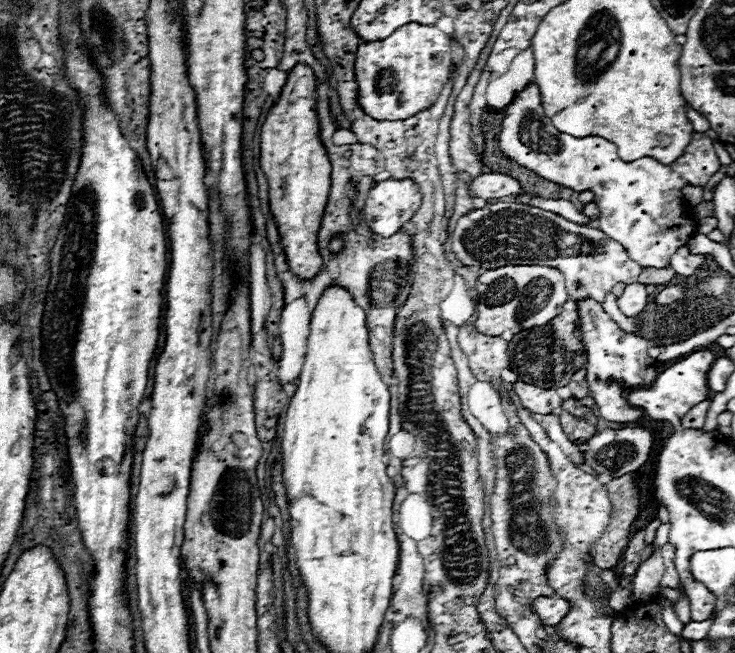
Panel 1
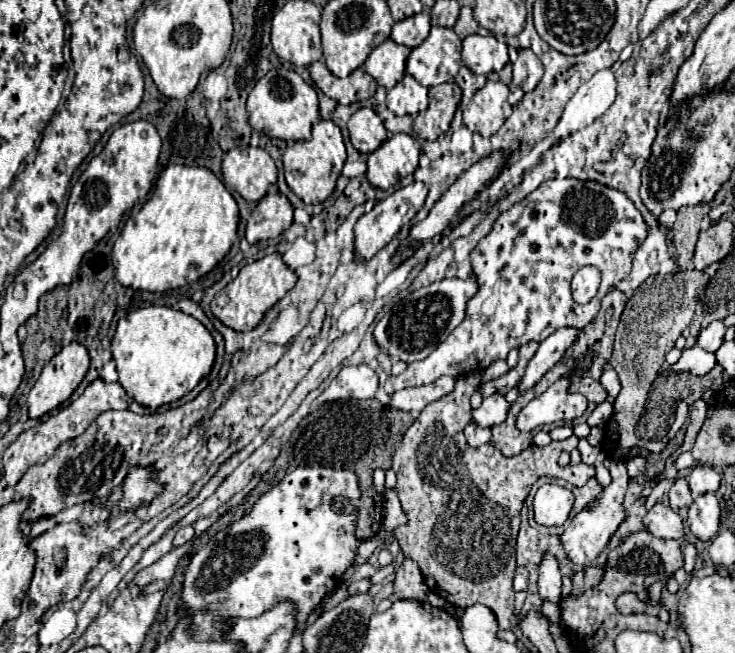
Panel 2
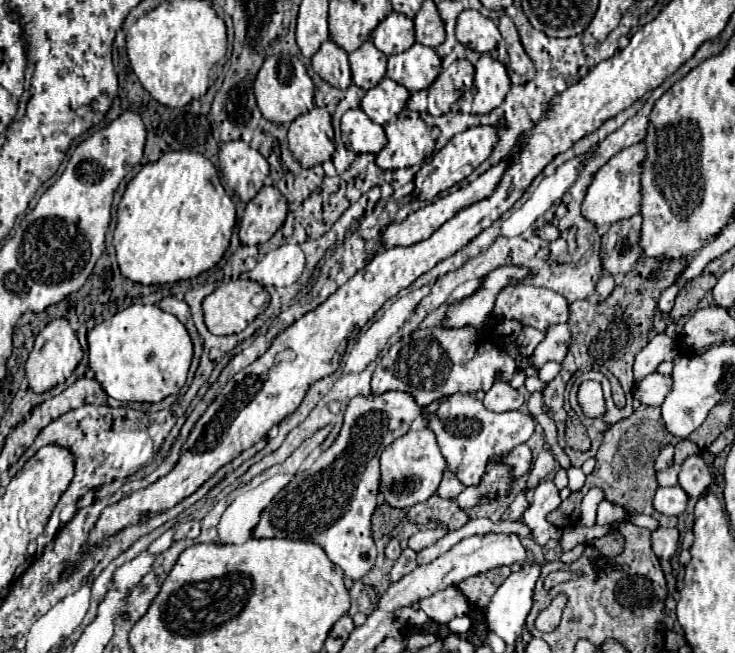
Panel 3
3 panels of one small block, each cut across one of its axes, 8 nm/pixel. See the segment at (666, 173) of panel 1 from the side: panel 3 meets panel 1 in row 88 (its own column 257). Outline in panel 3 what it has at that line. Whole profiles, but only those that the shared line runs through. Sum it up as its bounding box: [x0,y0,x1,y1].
[252,390,422,582]

